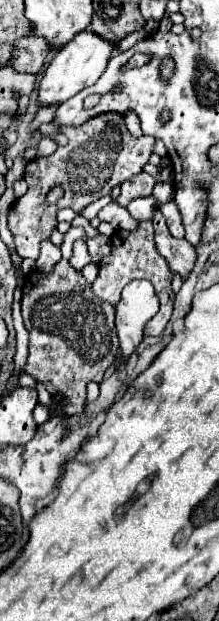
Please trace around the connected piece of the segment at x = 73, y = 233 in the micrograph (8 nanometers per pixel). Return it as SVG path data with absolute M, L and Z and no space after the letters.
M71 227L65 235L63 235L63 243L61 243L61 251L63 251L63 259L69 259L71 257L71 249L73 249L73 243L83 237L85 231L81 227Z

